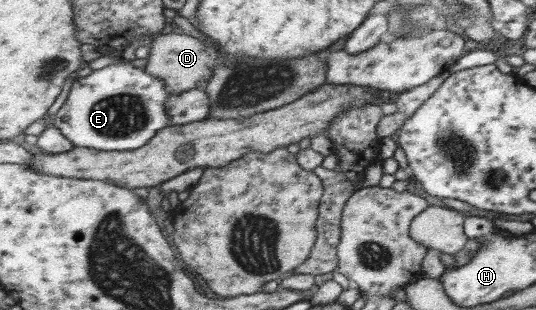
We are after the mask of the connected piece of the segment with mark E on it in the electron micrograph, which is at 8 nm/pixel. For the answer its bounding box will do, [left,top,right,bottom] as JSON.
[53,58,171,151]

